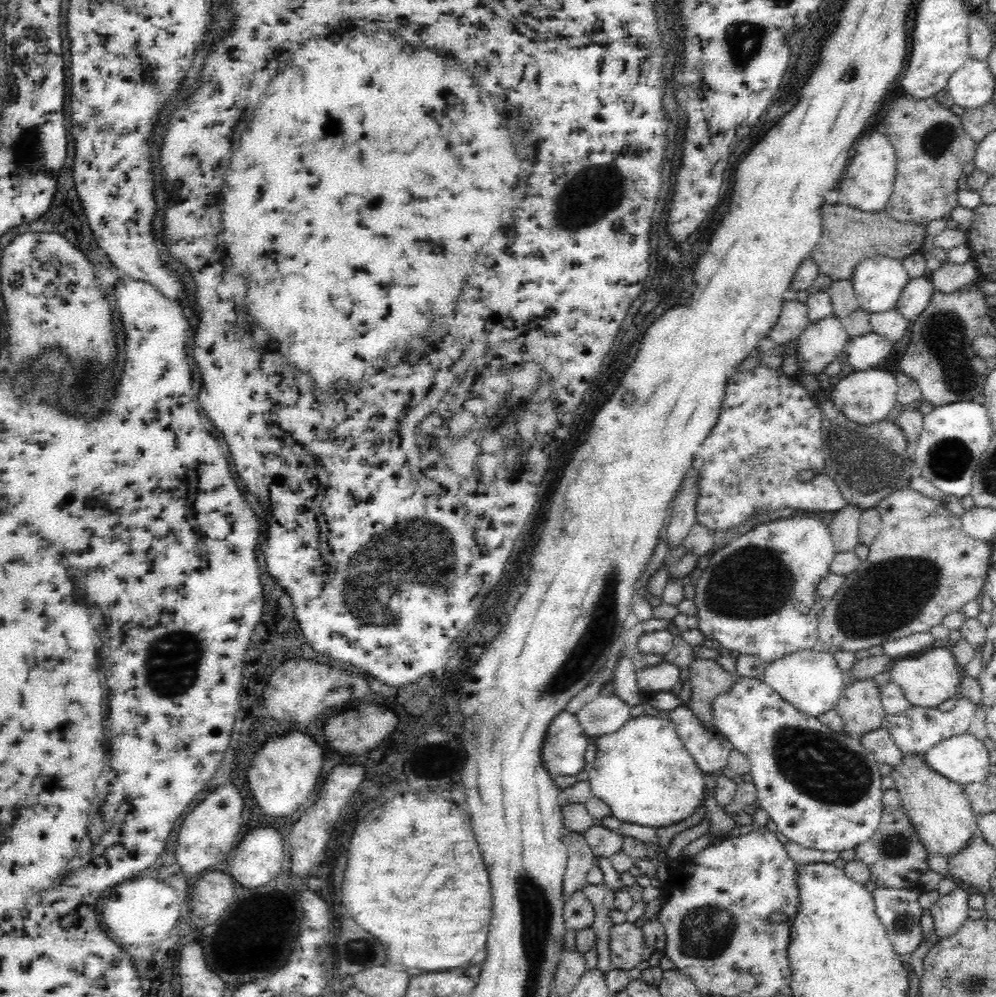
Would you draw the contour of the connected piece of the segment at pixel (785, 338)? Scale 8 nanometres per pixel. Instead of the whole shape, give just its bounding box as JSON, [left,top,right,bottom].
[767,301,811,344]

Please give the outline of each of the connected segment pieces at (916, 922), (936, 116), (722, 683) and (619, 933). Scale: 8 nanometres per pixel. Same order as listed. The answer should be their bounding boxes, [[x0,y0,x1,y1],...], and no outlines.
[[873,887,926,955],[882,96,976,225],[686,656,737,730],[609,922,647,971]]

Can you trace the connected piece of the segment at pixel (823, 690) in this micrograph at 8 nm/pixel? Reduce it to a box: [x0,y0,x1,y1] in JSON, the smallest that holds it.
[762,646,846,717]

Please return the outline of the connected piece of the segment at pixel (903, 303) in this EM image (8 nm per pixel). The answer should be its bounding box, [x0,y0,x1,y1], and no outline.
[895,275,934,320]

